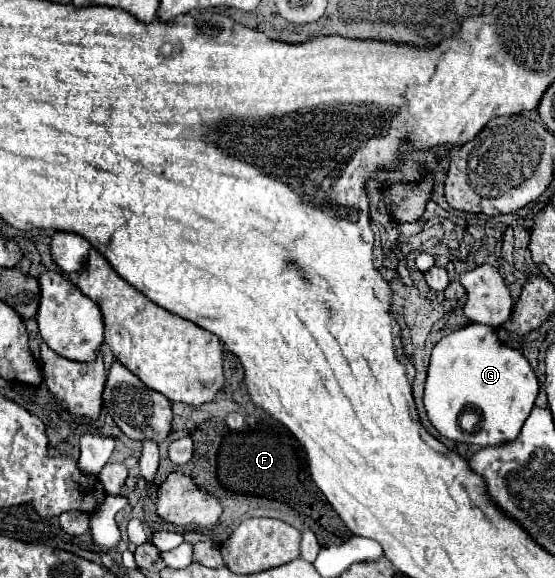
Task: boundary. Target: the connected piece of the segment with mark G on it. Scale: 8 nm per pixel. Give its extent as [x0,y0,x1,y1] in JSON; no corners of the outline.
[423,324,539,446]

